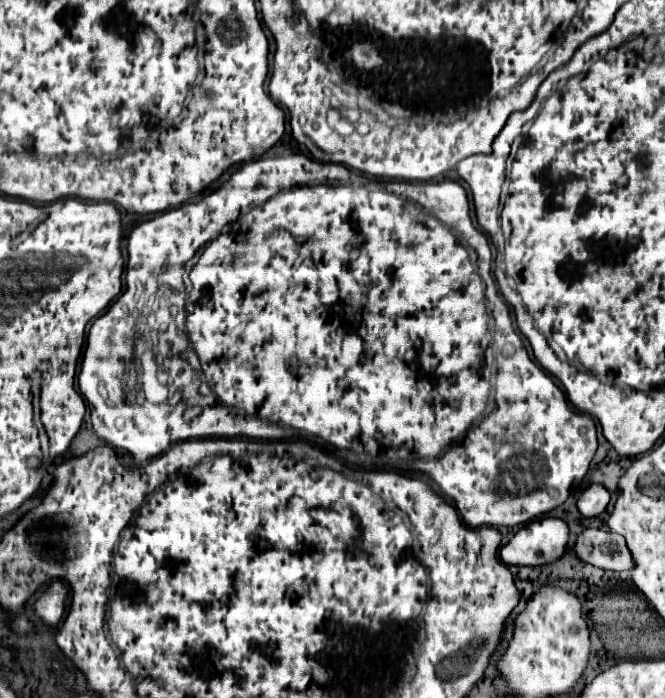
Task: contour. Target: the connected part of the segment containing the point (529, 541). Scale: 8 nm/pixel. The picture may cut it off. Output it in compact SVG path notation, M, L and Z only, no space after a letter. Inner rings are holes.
M540 518L524 526L506 546L500 550L504 564L540 566L556 562L566 552L568 524L562 518Z

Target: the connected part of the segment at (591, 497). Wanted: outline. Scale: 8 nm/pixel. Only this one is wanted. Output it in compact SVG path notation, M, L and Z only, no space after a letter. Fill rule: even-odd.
M590 484L578 498L582 516L600 516L610 502L610 492L602 484Z

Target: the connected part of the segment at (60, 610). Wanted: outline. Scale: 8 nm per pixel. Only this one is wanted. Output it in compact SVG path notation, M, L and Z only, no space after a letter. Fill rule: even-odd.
M52 582L46 594L40 596L34 604L36 616L46 626L56 626L64 614L64 600L66 600L66 586L62 586L60 582Z

